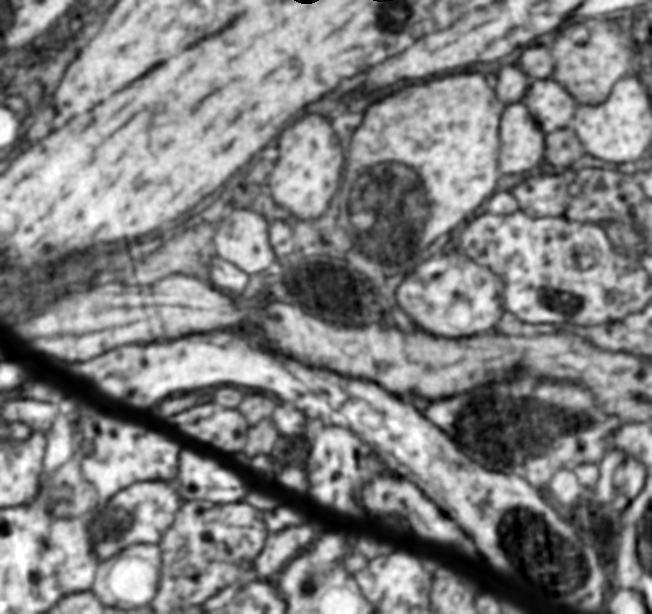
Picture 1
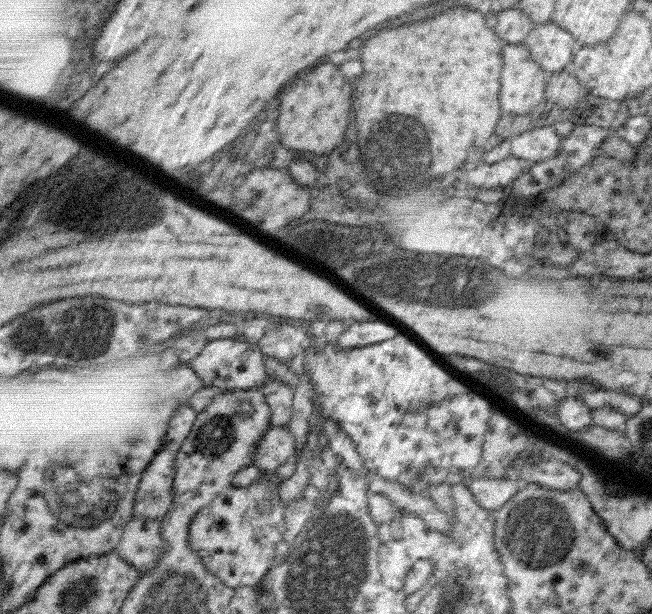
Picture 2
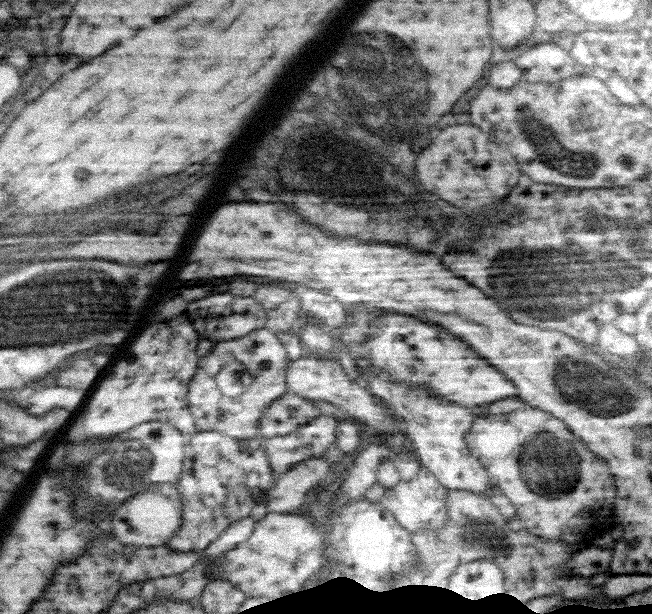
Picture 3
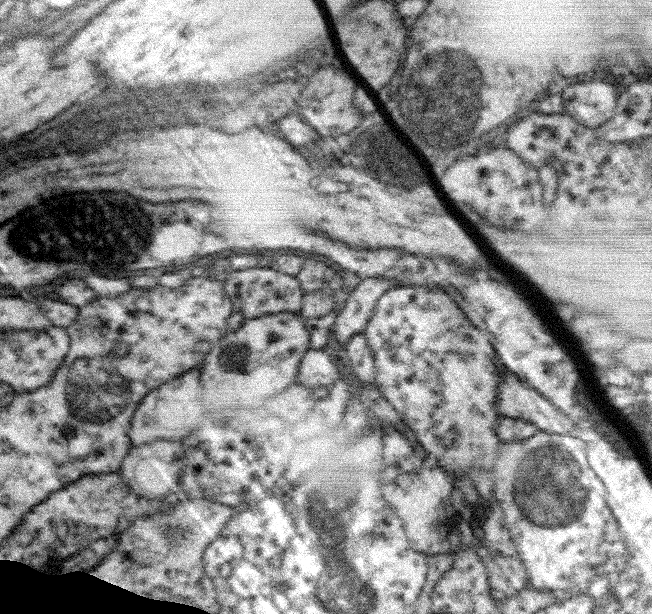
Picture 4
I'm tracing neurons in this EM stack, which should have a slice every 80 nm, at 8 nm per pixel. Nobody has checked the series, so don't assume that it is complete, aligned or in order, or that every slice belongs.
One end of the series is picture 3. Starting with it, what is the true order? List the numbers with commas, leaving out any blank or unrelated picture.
3, 1, 4, 2

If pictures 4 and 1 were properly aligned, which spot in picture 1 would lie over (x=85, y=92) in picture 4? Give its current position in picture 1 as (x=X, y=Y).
(x=8, y=251)

